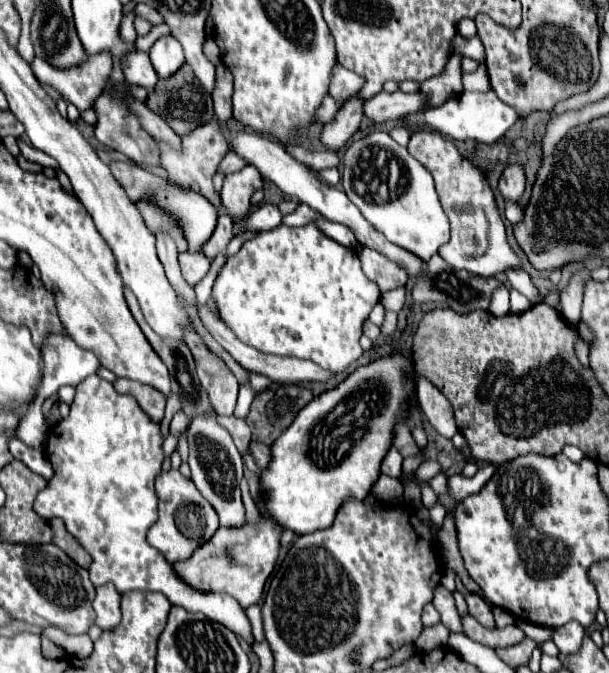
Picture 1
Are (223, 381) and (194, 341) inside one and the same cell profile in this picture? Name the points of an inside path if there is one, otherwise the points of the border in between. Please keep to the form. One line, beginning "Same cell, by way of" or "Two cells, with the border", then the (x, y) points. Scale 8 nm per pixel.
Same cell, by way of (207, 360)

